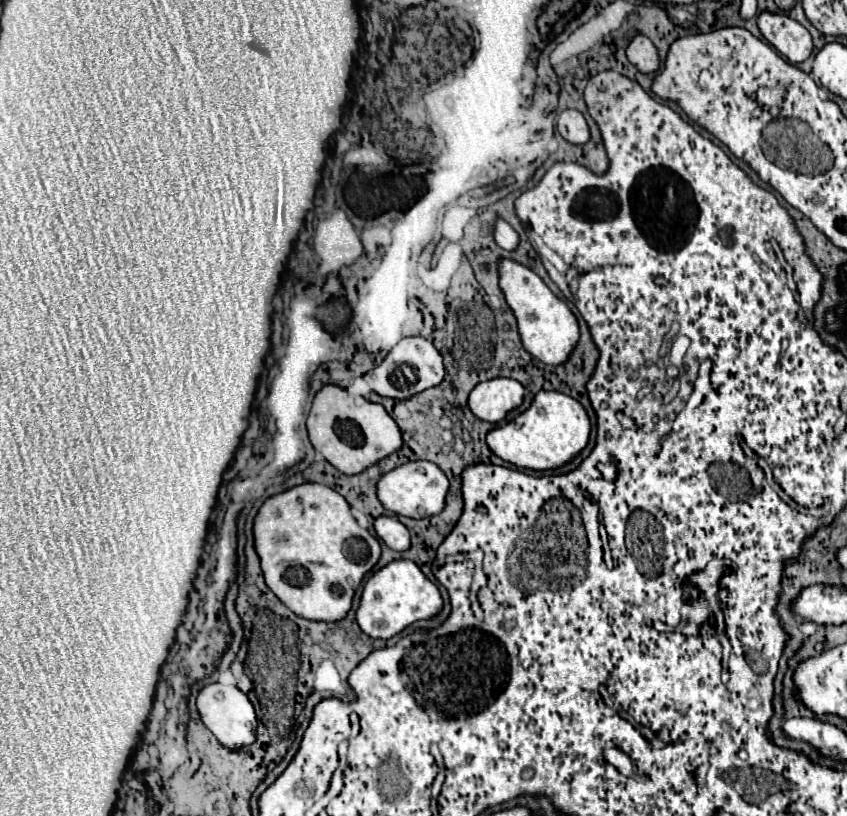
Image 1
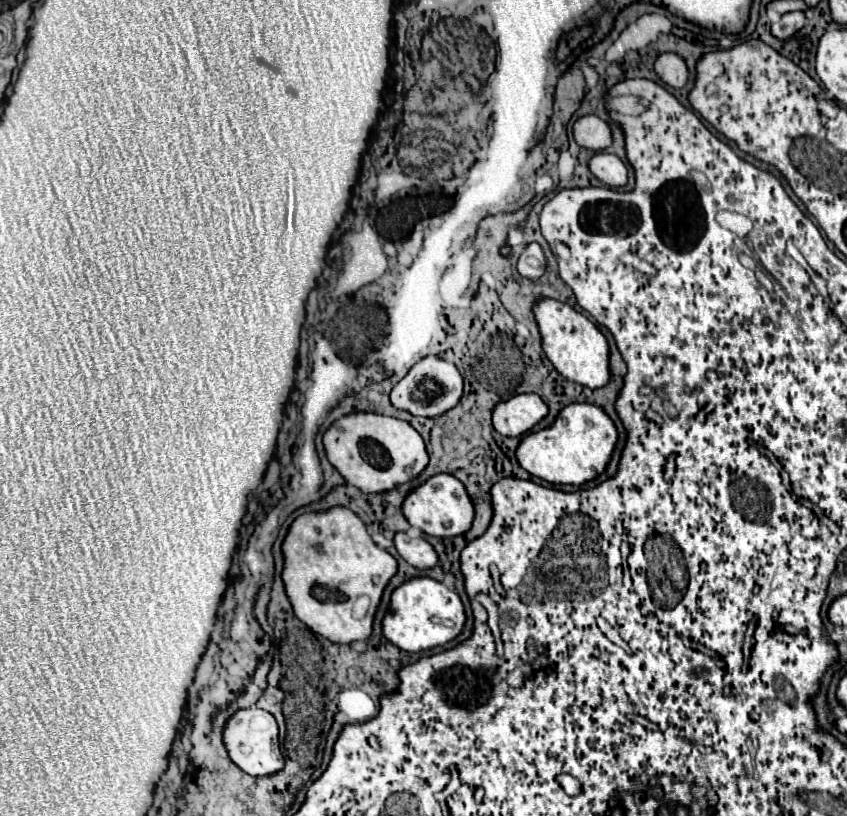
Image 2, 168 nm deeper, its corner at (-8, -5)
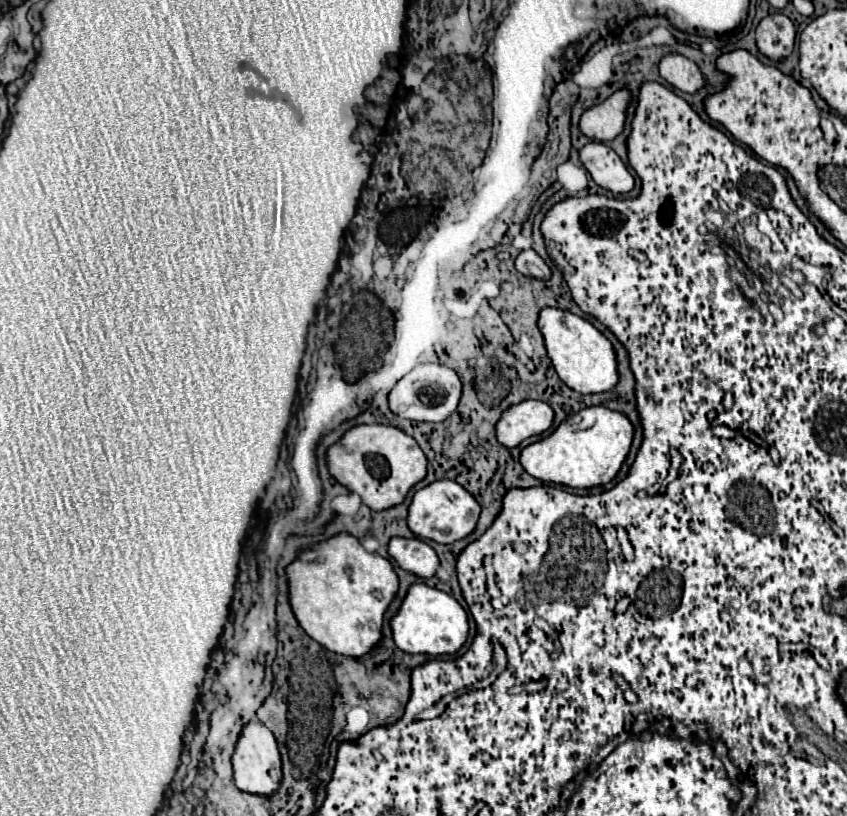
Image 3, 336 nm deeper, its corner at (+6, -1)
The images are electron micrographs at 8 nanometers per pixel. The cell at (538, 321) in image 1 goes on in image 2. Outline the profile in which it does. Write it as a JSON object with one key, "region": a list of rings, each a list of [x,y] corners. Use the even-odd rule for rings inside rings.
{"region":[[[544,298],[536,302],[534,316],[542,334],[542,348],[554,368],[568,378],[570,382],[576,382],[580,386],[588,386],[592,390],[602,388],[610,380],[610,346],[606,336],[596,328],[594,322],[590,322],[584,314],[576,312],[568,304],[562,304],[558,300]]]}

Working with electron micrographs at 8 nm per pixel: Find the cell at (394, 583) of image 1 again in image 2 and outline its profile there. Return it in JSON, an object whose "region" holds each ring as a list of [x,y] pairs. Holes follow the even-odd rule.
{"region":[[[420,576],[394,590],[390,610],[384,616],[382,628],[384,636],[400,650],[424,652],[454,640],[464,630],[464,622],[466,612],[460,596],[456,592],[450,592],[442,582],[436,582],[428,576]]]}

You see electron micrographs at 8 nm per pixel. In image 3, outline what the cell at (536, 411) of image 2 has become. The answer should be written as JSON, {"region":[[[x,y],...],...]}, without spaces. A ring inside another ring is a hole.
{"region":[[[522,400],[508,406],[496,422],[496,438],[506,448],[518,446],[522,440],[542,434],[554,420],[552,408],[542,400]]]}

